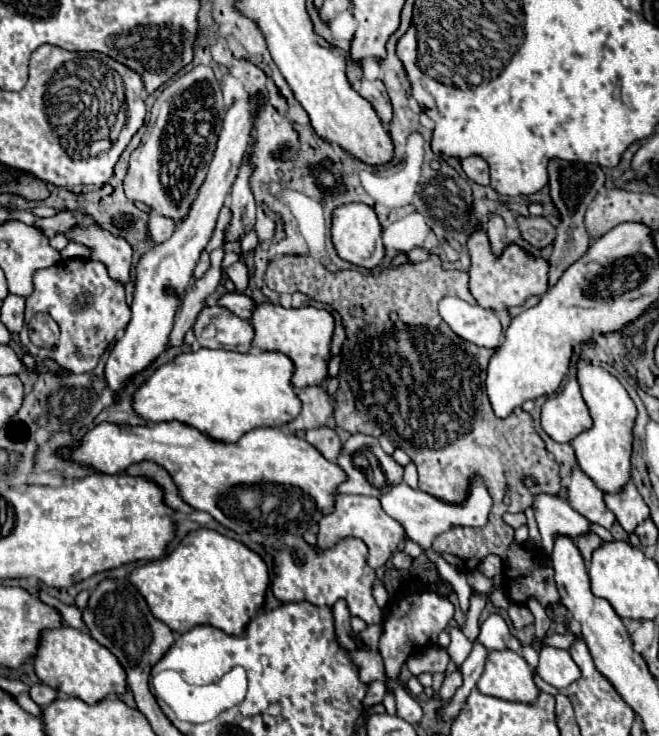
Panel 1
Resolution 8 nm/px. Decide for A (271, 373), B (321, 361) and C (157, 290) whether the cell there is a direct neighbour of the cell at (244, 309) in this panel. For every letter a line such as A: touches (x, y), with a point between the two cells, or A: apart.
A: apart
B: touches (253, 312)
C: apart

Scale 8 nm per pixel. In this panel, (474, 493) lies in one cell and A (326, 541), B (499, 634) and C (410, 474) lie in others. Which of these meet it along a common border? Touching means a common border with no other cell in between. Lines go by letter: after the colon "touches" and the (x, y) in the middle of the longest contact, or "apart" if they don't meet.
A: touches (392, 517)
B: apart
C: touches (409, 486)

